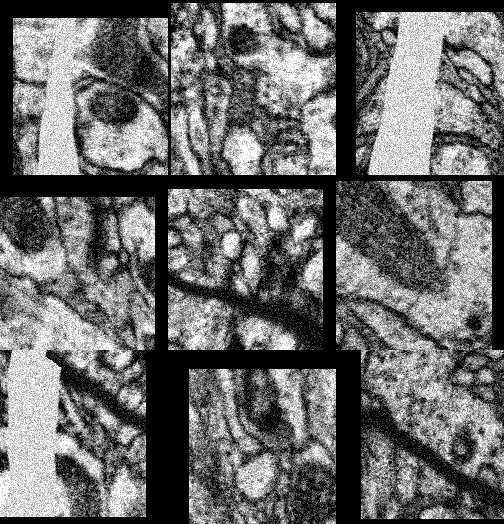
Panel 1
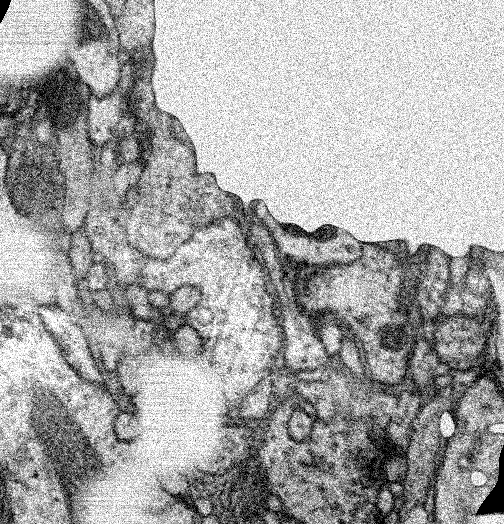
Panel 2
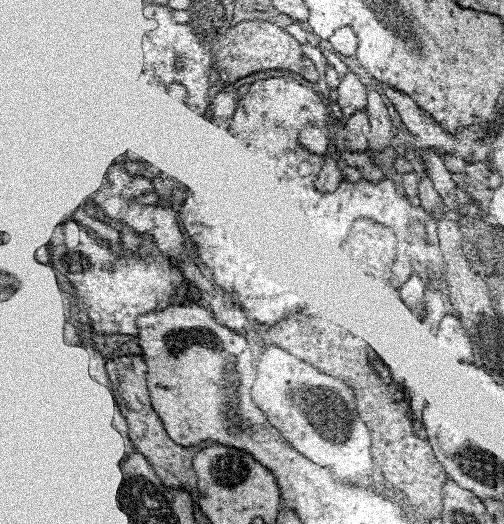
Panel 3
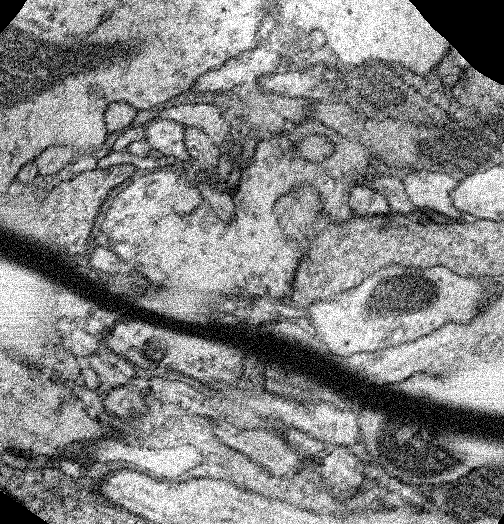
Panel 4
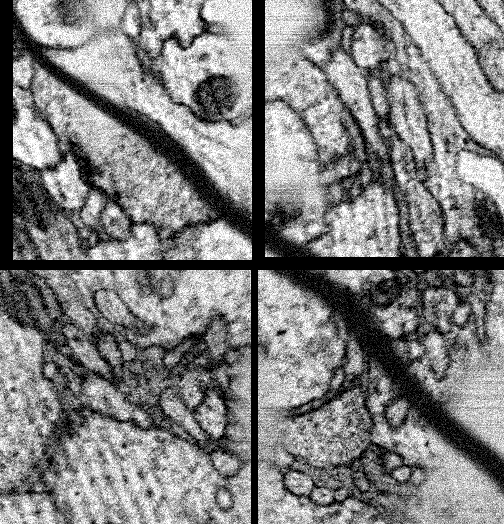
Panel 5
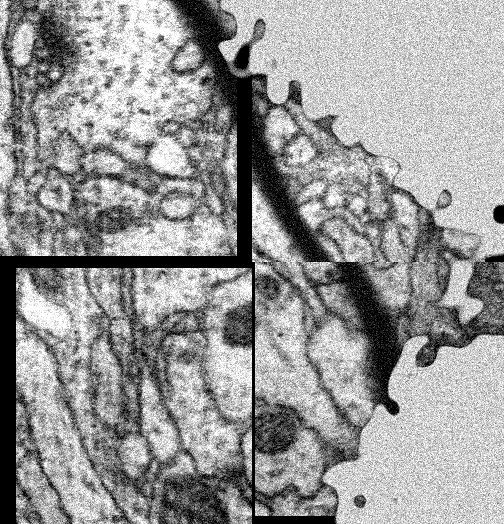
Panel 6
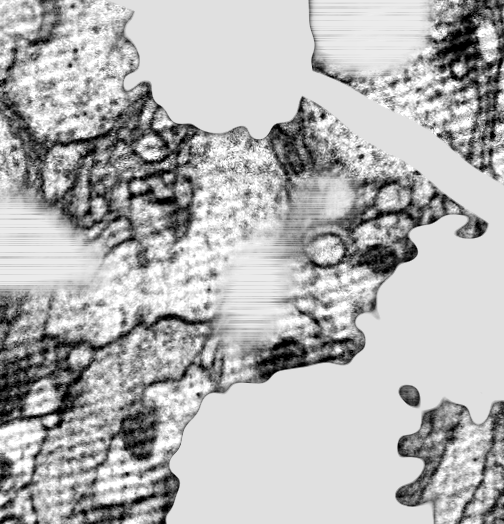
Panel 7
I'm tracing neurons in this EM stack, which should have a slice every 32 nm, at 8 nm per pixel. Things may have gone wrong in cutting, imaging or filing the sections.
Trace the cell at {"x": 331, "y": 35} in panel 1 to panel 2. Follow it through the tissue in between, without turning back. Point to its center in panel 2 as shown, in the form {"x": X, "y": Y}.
{"x": 330, "y": 333}

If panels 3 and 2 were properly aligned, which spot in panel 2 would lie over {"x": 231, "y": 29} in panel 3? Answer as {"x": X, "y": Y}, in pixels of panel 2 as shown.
{"x": 229, "y": 474}

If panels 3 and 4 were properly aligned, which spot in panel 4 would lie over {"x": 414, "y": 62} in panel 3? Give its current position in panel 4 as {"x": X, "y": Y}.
{"x": 175, "y": 49}

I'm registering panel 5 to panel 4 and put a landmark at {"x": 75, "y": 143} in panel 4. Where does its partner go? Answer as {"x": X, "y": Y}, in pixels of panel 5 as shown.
{"x": 276, "y": 480}

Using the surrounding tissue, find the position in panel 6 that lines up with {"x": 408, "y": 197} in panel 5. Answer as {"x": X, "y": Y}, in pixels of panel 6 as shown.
{"x": 120, "y": 303}

